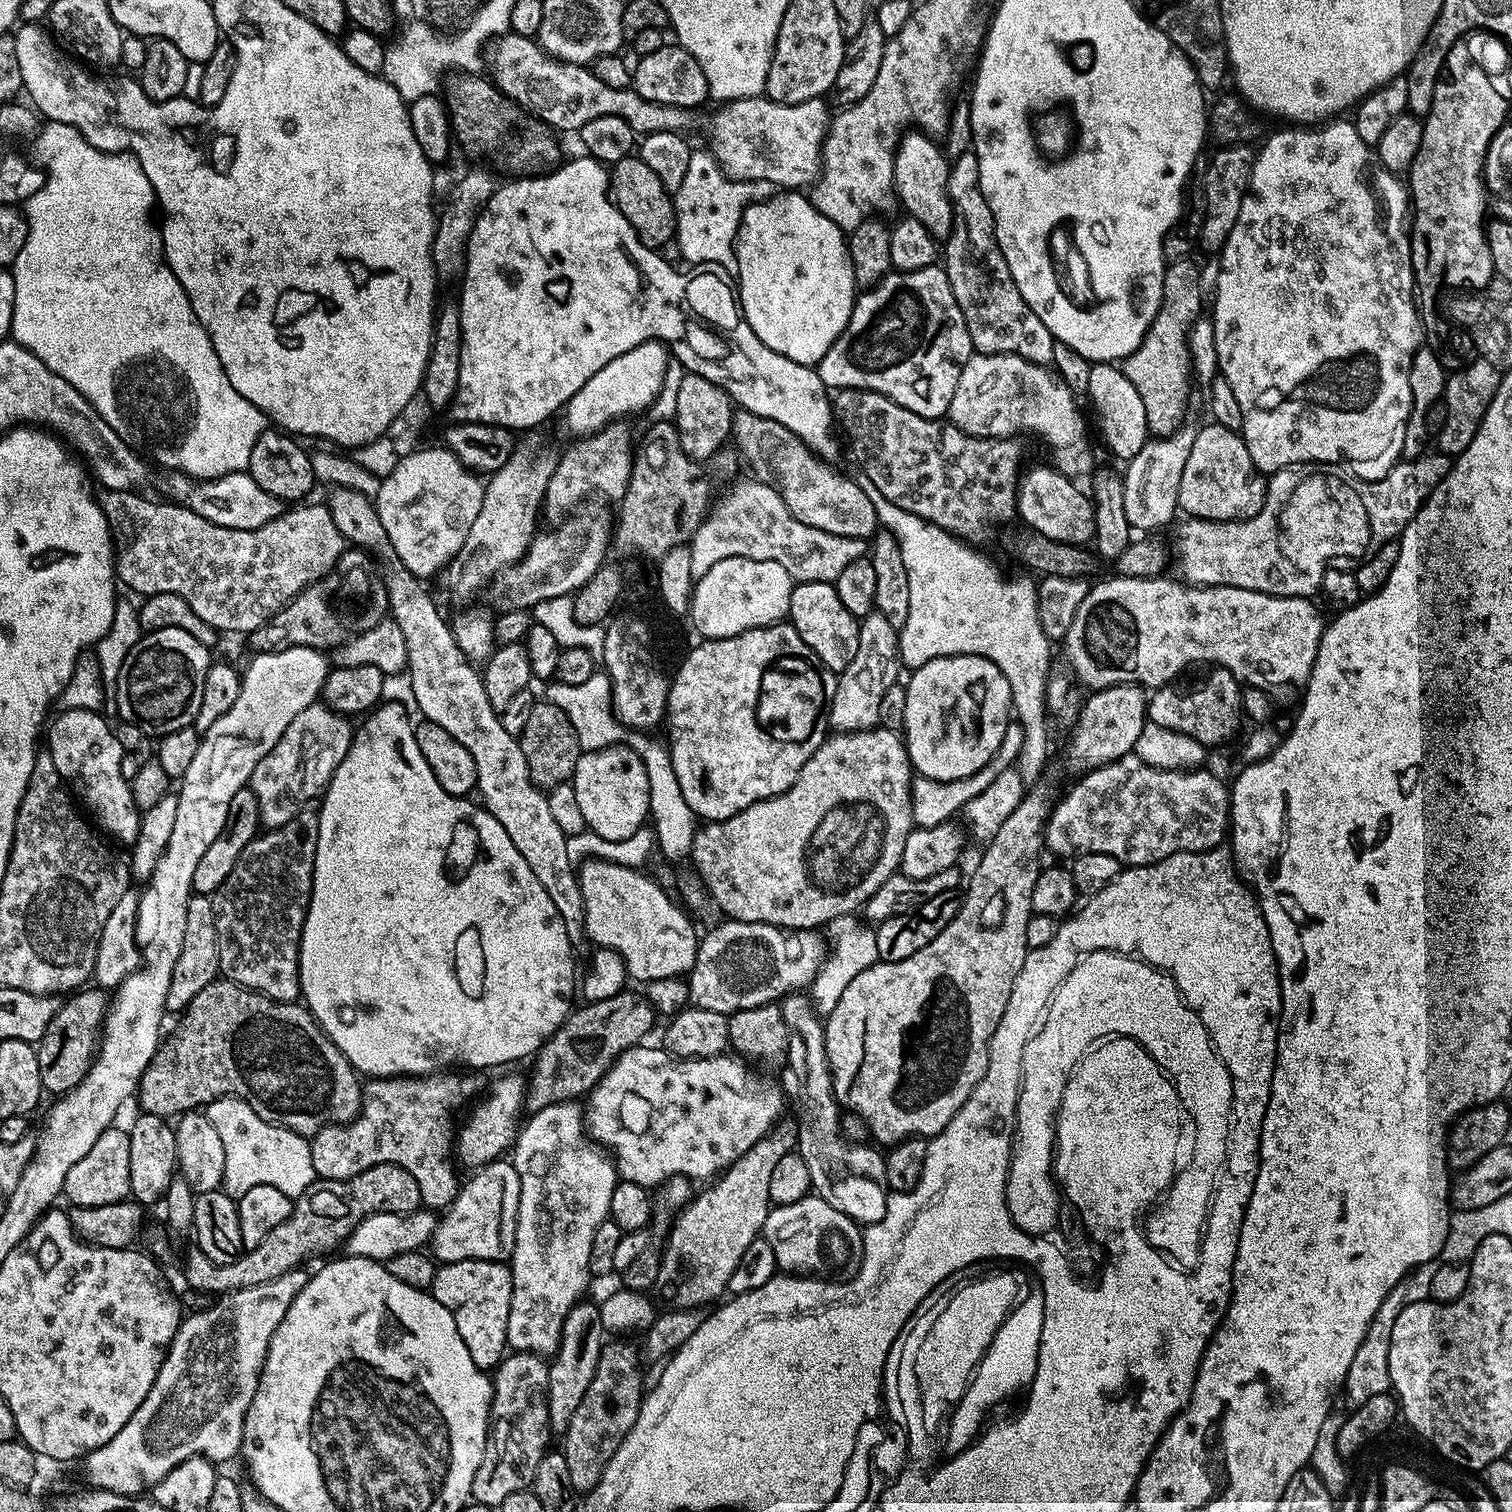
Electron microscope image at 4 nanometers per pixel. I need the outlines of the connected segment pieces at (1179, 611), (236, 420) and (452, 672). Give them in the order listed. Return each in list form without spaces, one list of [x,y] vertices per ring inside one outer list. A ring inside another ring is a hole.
[[[1113,575],[1113,580],[1104,580],[1101,584],[1096,584],[1093,588],[1089,587],[1082,604],[1078,606],[1074,620],[1072,621],[1069,632],[1064,636],[1062,647],[1064,656],[1068,659],[1068,664],[1072,667],[1072,672],[1088,687],[1088,690],[1097,688],[1109,688],[1115,684],[1135,684],[1145,690],[1155,690],[1173,683],[1172,680],[1187,664],[1196,664],[1199,660],[1213,660],[1213,665],[1230,670],[1234,679],[1244,676],[1244,668],[1248,664],[1256,664],[1260,668],[1260,673],[1264,676],[1272,676],[1272,680],[1287,680],[1290,686],[1300,686],[1304,682],[1300,676],[1308,676],[1314,666],[1314,658],[1318,654],[1320,639],[1326,627],[1325,617],[1320,617],[1320,612],[1311,603],[1311,599],[1302,596],[1271,596],[1265,592],[1255,592],[1246,590],[1238,586],[1229,584],[1210,584],[1207,586],[1189,586],[1187,583],[1176,580],[1164,580],[1165,578],[1145,578],[1142,576],[1122,576]]]
[[[53,120],[45,123],[34,137],[36,156],[39,167],[46,173],[44,185],[27,197],[26,215],[28,218],[28,233],[26,242],[18,254],[10,271],[14,278],[14,318],[12,319],[11,339],[30,350],[54,374],[66,378],[74,390],[78,390],[94,406],[96,413],[106,421],[110,430],[116,432],[118,438],[141,453],[147,454],[153,461],[165,464],[168,468],[180,472],[185,477],[197,480],[216,480],[231,472],[243,472],[247,469],[256,440],[265,435],[266,417],[234,386],[230,386],[230,378],[226,378],[226,370],[222,370],[222,362],[214,350],[208,337],[208,331],[202,326],[200,319],[194,314],[190,298],[186,290],[178,282],[178,278],[170,270],[164,258],[164,242],[162,228],[158,223],[158,201],[156,191],[150,186],[150,178],[142,170],[142,166],[131,152],[103,152],[98,150],[74,126],[66,126]]]
[[[394,549],[386,552],[390,574],[384,575],[384,585],[388,588],[388,606],[390,616],[402,628],[408,651],[408,680],[412,683],[412,696],[416,699],[416,708],[423,719],[442,726],[450,734],[455,734],[460,726],[478,726],[488,724],[497,716],[486,698],[481,673],[476,672],[464,651],[454,638],[449,621],[440,617],[434,601],[424,596],[421,577],[416,576],[398,558]]]

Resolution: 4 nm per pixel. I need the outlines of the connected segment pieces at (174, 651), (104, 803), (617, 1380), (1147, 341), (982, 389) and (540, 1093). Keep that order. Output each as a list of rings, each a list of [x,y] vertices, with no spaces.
[[[163,628],[144,632],[130,650],[117,678],[117,713],[124,722],[133,720],[149,737],[159,738],[174,730],[191,728],[202,704],[202,686],[214,660],[210,650],[186,630]]]
[[[66,709],[58,716],[56,721],[51,721],[52,729],[50,724],[46,732],[46,740],[49,740],[46,748],[52,753],[58,774],[67,779],[69,776],[80,787],[89,810],[96,815],[97,825],[100,823],[114,839],[121,840],[125,846],[135,844],[142,812],[132,797],[131,783],[120,769],[120,759],[124,752],[113,725],[108,725],[99,711],[90,709]]]
[[[605,1343],[598,1358],[598,1370],[594,1370],[594,1382],[590,1382],[586,1398],[582,1398],[578,1410],[574,1410],[574,1418],[570,1418],[568,1429],[562,1433],[562,1451],[577,1494],[586,1494],[598,1486],[618,1446],[634,1426],[645,1395],[646,1376],[644,1380],[640,1373],[639,1354],[628,1344]]]
[[[1192,258],[1171,261],[1164,269],[1164,289],[1162,290],[1162,302],[1154,322],[1148,327],[1148,333],[1144,336],[1143,342],[1135,348],[1122,361],[1123,372],[1134,384],[1138,395],[1146,410],[1146,422],[1148,431],[1153,437],[1168,436],[1176,431],[1184,411],[1188,408],[1188,376],[1192,372],[1192,355],[1188,352],[1188,332],[1192,329],[1192,323],[1201,319],[1200,303],[1200,269],[1197,261]]]
[[[1005,352],[973,354],[958,374],[958,386],[954,386],[954,398],[950,398],[947,419],[966,434],[981,438],[1016,438],[1019,432],[1037,432],[1045,441],[1060,442],[1064,434],[1090,434],[1084,423],[1077,397],[1059,383],[1057,377],[1045,365],[1035,364],[1021,356],[1007,356]]]
[[[631,990],[619,992],[617,996],[611,996],[605,1000],[594,1000],[583,1005],[571,1013],[568,1019],[556,1033],[546,1041],[543,1048],[540,1049],[536,1060],[536,1073],[533,1074],[532,1080],[527,1081],[528,1094],[526,1097],[526,1108],[529,1113],[541,1112],[546,1106],[563,1104],[565,1102],[575,1101],[576,1096],[583,1097],[591,1093],[596,1087],[596,1083],[604,1077],[604,1073],[612,1063],[619,1058],[627,1048],[637,1047],[640,1040],[652,1028],[652,1016],[654,1009],[643,995],[636,996]]]

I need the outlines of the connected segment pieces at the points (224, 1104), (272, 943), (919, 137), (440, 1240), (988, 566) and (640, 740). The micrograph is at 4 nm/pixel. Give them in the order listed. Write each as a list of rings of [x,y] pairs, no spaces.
[[[223,1096],[207,1105],[206,1115],[226,1150],[223,1191],[239,1198],[250,1186],[278,1186],[282,1194],[293,1198],[303,1194],[317,1179],[312,1161],[312,1145],[305,1137],[258,1118],[258,1114],[238,1096]]]
[[[305,810],[290,822],[257,835],[242,850],[230,878],[214,894],[220,972],[272,1000],[301,999],[300,939],[312,897],[319,821],[319,811]]]
[[[908,130],[901,135],[892,158],[892,182],[896,189],[899,207],[912,216],[930,235],[937,238],[947,237],[952,229],[952,203],[948,197],[949,157],[940,153],[931,135],[920,130]]]
[[[511,1159],[492,1160],[477,1167],[468,1181],[459,1185],[456,1197],[436,1221],[430,1252],[440,1264],[463,1260],[498,1260],[508,1262],[516,1245],[520,1183]]]
[[[853,471],[851,478],[855,484],[862,486],[862,494],[874,502],[877,521],[895,536],[902,550],[902,562],[906,562],[906,578],[910,578],[910,614],[906,614],[906,626],[898,630],[900,663],[905,669],[921,668],[926,666],[926,662],[943,656],[981,656],[989,660],[988,652],[996,648],[996,636],[1004,636],[1004,632],[1020,632],[1020,628],[1028,628],[1028,624],[1032,624],[1032,632],[1043,628],[1042,622],[1036,624],[1040,598],[1037,581],[1032,581],[1031,575],[1012,576],[1007,580],[1000,573],[999,566],[987,560],[971,543],[942,530],[929,520],[918,518],[918,514],[910,514],[910,510],[902,510],[902,506],[894,506],[894,502],[890,502],[890,498],[886,498],[864,472]]]
[[[597,674],[586,678],[586,682],[578,682],[577,685],[552,682],[547,685],[547,688],[547,703],[558,706],[558,710],[562,710],[566,718],[570,718],[584,752],[596,752],[600,748],[611,748],[623,742],[630,746],[633,752],[640,753],[640,761],[643,764],[650,766],[654,762],[667,763],[669,761],[670,752],[663,739],[662,741],[655,740],[647,731],[629,730],[620,723],[612,710],[612,682],[607,675]]]

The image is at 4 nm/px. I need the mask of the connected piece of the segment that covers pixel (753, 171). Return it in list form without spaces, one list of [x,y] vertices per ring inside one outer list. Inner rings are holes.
[[[763,95],[751,96],[745,100],[729,100],[721,103],[720,108],[716,112],[716,117],[712,120],[712,145],[710,145],[710,151],[713,156],[716,157],[716,163],[727,176],[731,176],[733,180],[747,180],[749,182],[753,180],[762,180],[769,186],[777,186],[784,190],[800,190],[803,189],[803,184],[808,180],[808,172],[815,173],[819,169],[822,163],[822,149],[824,147],[824,138],[828,130],[830,123],[830,111],[824,105],[823,99],[817,98],[815,100],[807,100],[801,104],[779,104],[773,100],[765,98]]]

